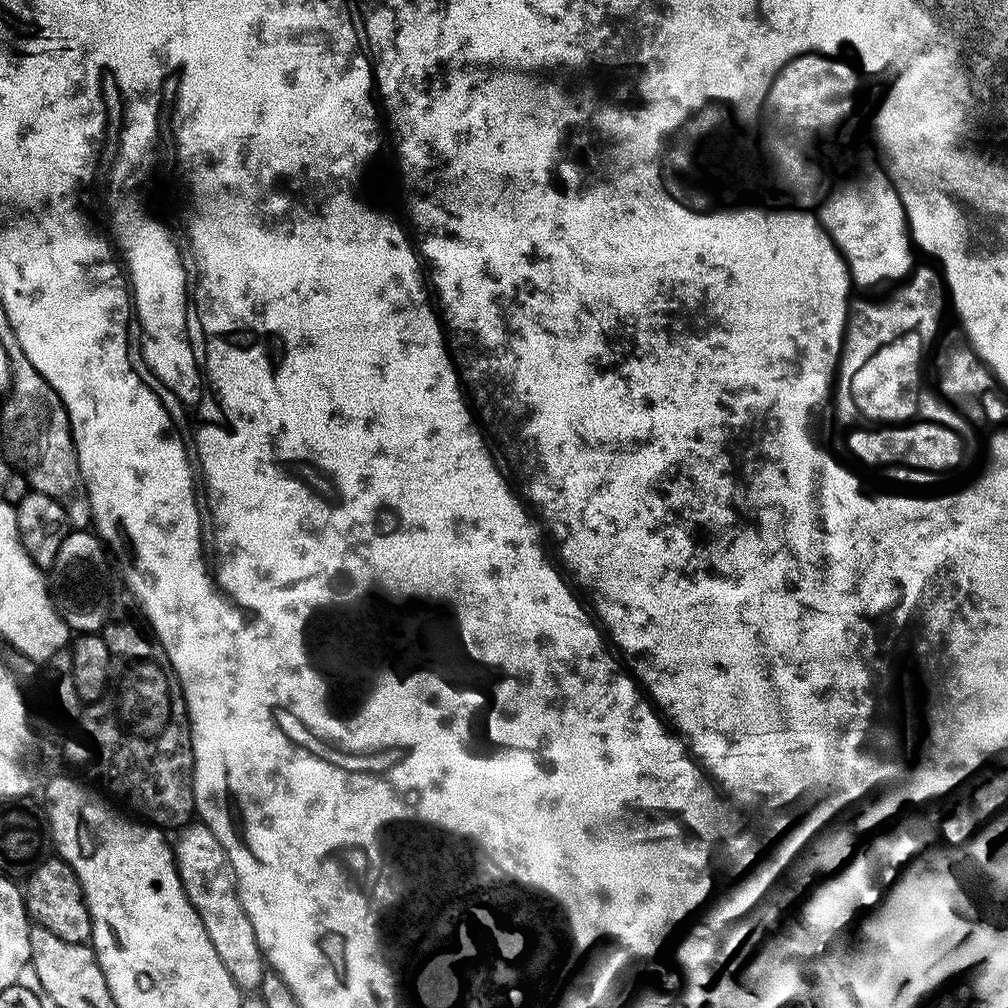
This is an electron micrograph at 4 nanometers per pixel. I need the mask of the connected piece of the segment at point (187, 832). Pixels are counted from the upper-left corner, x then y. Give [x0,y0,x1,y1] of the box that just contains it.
[174,822,266,989]

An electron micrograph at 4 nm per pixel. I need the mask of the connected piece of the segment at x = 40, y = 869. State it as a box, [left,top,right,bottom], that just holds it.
[24,856,92,943]

